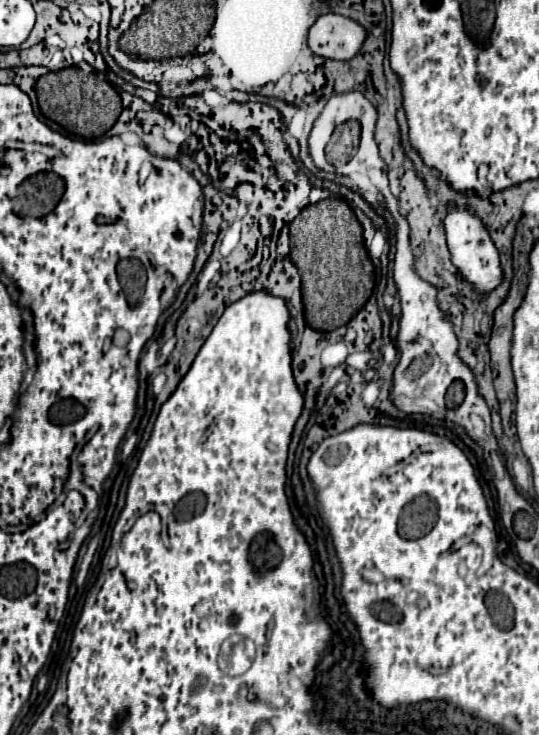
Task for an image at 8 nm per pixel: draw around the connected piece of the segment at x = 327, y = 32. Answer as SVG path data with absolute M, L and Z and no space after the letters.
M323 14L309 30L309 48L313 50L313 40L323 40L317 44L317 54L339 58L345 54L355 54L355 48L365 40L365 30L361 24L339 14Z

